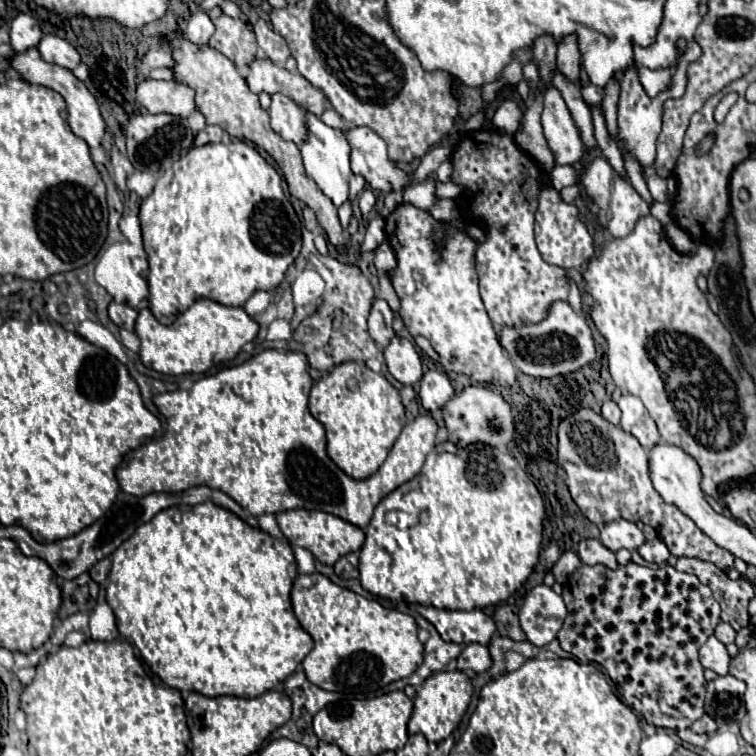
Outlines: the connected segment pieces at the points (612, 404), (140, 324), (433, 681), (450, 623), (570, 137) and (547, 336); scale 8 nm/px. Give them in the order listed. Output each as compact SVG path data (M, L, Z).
M604 401L604 405L602 405L602 415L604 415L604 419L608 419L610 423L618 425L618 423L620 423L620 407L616 405L616 401Z
M198 299L188 311L180 313L172 325L158 323L150 309L142 309L136 319L142 363L148 369L168 375L206 373L236 359L242 347L254 341L258 329L258 323L242 307L226 307L212 299Z
M440 671L430 675L414 697L414 711L408 721L408 733L422 733L428 743L440 743L458 727L472 697L472 681L462 671Z
M412 605L428 623L436 627L444 641L452 643L480 643L488 645L490 637L496 631L492 617L488 617L480 609L470 611L450 611L450 609L436 609L426 605Z
M550 87L544 95L542 127L550 149L556 153L556 165L576 165L582 159L586 149L580 131L556 87Z
M556 301L550 307L548 317L536 325L528 325L520 329L514 327L500 329L500 343L506 349L512 363L530 377L550 379L558 375L568 375L590 365L596 359L594 339L586 319L574 313L574 309L566 301Z

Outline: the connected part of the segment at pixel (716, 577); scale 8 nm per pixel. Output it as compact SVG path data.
M678 557L674 567L678 571L696 575L704 585L712 589L714 599L722 607L722 619L730 619L728 623L732 623L736 631L748 625L748 601L754 597L754 585L746 577L732 581L714 563L694 557Z

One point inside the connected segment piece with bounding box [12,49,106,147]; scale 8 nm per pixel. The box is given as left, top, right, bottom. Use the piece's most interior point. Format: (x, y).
(84, 117)

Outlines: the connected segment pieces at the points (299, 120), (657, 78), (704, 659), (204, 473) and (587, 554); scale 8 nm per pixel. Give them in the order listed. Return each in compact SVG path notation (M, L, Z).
M274 93L270 103L270 125L282 139L294 141L300 145L304 141L304 115L300 115L300 107L286 95Z
M676 65L666 67L666 69L658 69L658 71L642 69L642 67L636 69L638 79L640 79L640 85L642 85L644 91L648 93L648 97L656 97L658 93L666 91L668 85L670 85L670 81L672 81L674 71L676 71Z
M710 635L708 641L700 647L700 663L704 669L712 669L718 675L726 675L728 663L730 663L730 655L726 651L726 645L720 643L714 635Z
M266 349L242 365L226 367L220 369L216 375L198 379L190 389L156 395L154 405L166 419L166 431L160 439L150 441L124 455L120 467L116 469L120 489L134 497L146 497L152 491L180 493L196 485L206 485L224 491L254 517L288 509L318 509L332 513L360 529L366 529L374 507L388 493L420 473L426 455L434 447L438 427L430 415L418 415L402 429L380 469L372 477L356 481L340 471L326 455L324 427L308 411L310 389L312 379L308 375L308 361L304 359L304 353Z
M584 539L584 541L580 541L580 545L578 545L578 557L586 565L602 563L602 565L606 565L610 569L618 567L616 555L612 551L608 551L598 539Z

